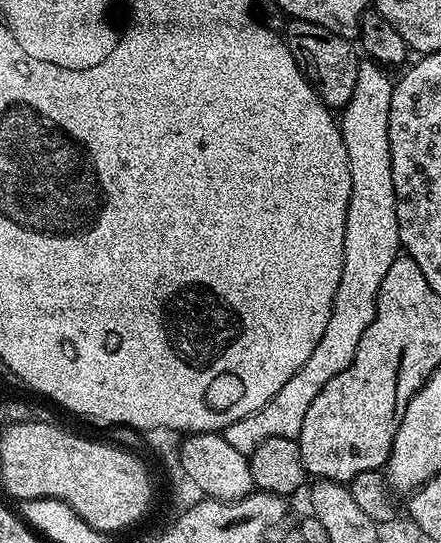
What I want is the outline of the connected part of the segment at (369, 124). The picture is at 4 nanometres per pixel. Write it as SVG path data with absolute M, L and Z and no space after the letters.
M373 61L359 62L356 69L356 87L352 89L352 97L340 111L340 126L344 149L348 149L348 165L352 173L352 193L348 201L348 217L344 229L344 273L340 277L340 285L336 289L336 297L332 305L332 313L328 317L328 329L324 329L324 337L312 349L312 357L288 377L284 389L276 393L271 403L266 403L256 413L244 417L240 421L232 421L224 429L228 445L232 449L240 449L247 457L260 445L260 441L268 441L268 437L288 437L297 439L300 425L304 425L304 416L312 401L316 401L316 393L336 377L336 373L344 373L348 365L352 365L352 357L356 357L356 345L360 345L360 337L364 337L364 329L372 325L372 317L376 313L376 297L380 289L380 281L384 281L392 261L400 254L398 241L398 222L396 221L396 193L392 185L392 153L388 141L388 109L392 105L394 83L385 75L379 64Z

